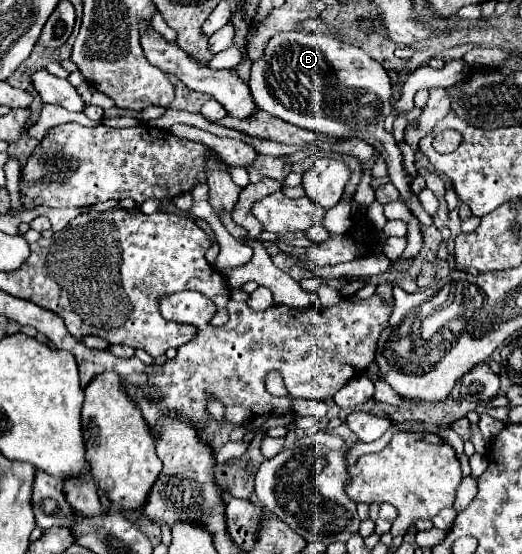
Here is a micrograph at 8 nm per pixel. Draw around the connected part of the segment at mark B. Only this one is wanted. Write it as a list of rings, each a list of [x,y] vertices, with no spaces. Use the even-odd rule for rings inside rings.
[[[287,31],[287,33],[277,33],[271,37],[271,41],[263,49],[263,57],[253,61],[251,67],[251,79],[249,79],[249,89],[255,105],[261,111],[267,111],[269,115],[275,115],[291,125],[311,129],[321,135],[331,135],[331,137],[359,137],[365,143],[373,145],[385,159],[387,169],[389,169],[389,179],[399,191],[399,199],[405,203],[411,197],[411,185],[407,179],[407,171],[403,167],[403,155],[401,149],[395,143],[393,133],[385,131],[383,121],[391,111],[389,97],[391,97],[391,79],[387,71],[371,59],[363,49],[343,43],[335,39],[333,35],[325,35],[321,31],[307,33],[307,31]],[[327,93],[333,93],[333,99],[325,99]]]

